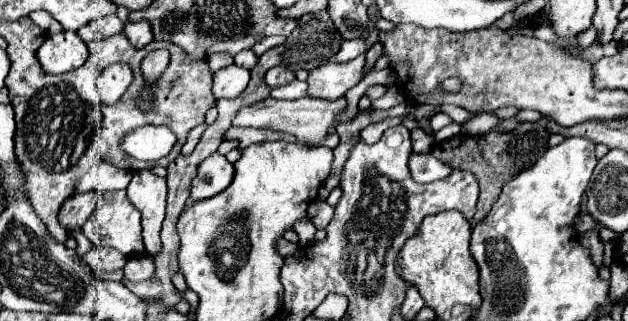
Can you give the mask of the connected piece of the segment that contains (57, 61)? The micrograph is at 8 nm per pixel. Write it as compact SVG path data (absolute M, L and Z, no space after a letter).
M76 31L48 35L38 49L38 61L46 73L66 73L78 69L86 57L86 43Z

